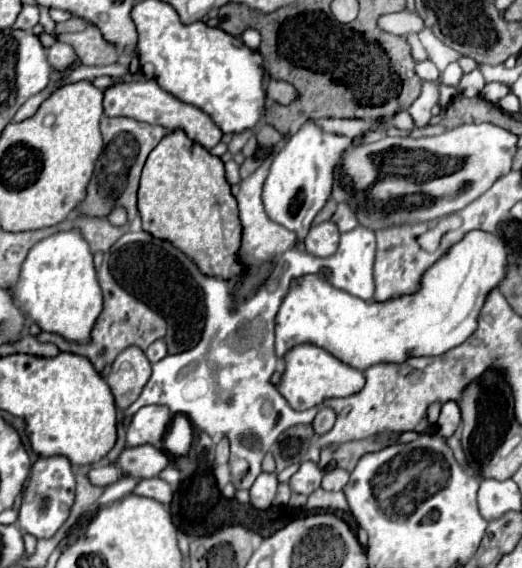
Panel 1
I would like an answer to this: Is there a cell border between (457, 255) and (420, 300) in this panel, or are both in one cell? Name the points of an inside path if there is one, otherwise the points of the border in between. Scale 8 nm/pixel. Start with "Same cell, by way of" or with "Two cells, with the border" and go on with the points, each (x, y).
Same cell, by way of (422, 302)

